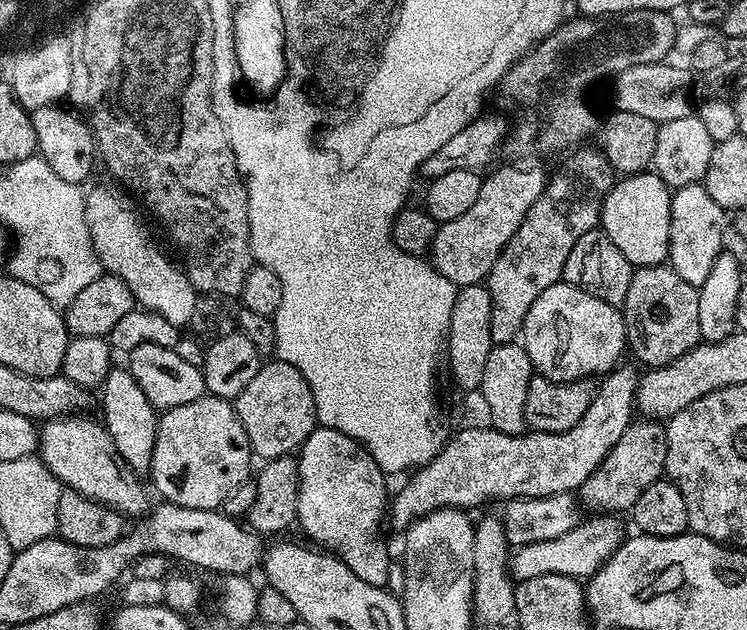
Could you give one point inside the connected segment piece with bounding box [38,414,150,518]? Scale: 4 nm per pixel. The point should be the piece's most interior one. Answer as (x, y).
(79, 452)

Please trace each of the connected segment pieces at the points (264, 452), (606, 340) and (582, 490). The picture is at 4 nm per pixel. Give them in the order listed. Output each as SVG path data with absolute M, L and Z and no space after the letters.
M279 358L261 363L250 386L236 396L234 407L244 423L253 453L259 459L261 456L264 462L295 453L318 424L314 398L306 378L294 366Z
M561 282L538 294L534 306L530 306L524 319L522 343L533 369L548 380L570 382L596 378L621 363L620 355L626 352L624 317L617 305L602 302L602 298L586 290Z
M640 418L629 424L626 434L618 438L614 450L606 454L606 458L590 474L578 489L581 501L593 500L604 514L620 514L620 511L631 509L634 502L638 502L638 494L646 490L655 480L665 475L666 462L666 434L665 425L651 418Z

